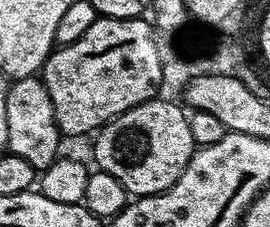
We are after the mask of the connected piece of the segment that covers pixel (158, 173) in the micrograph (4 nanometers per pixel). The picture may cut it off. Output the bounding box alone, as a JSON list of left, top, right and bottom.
[92,96,195,195]

